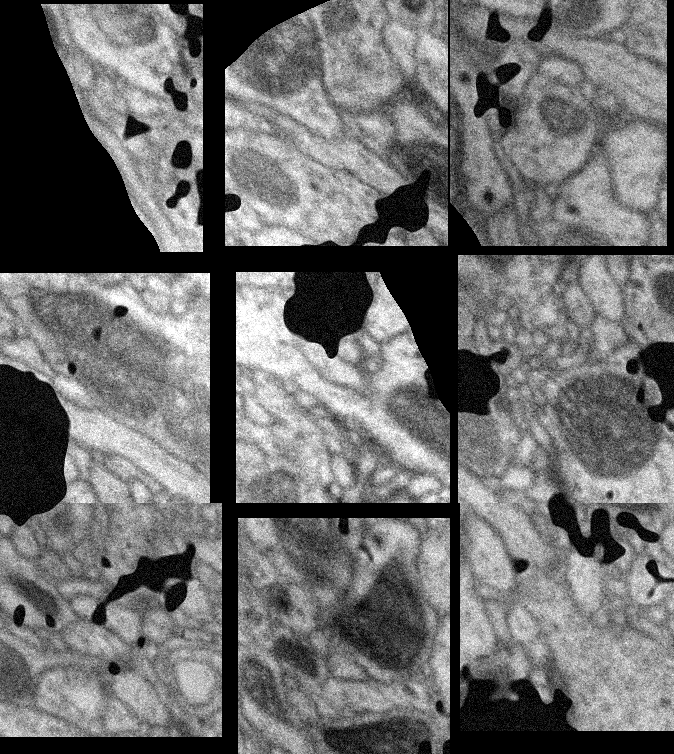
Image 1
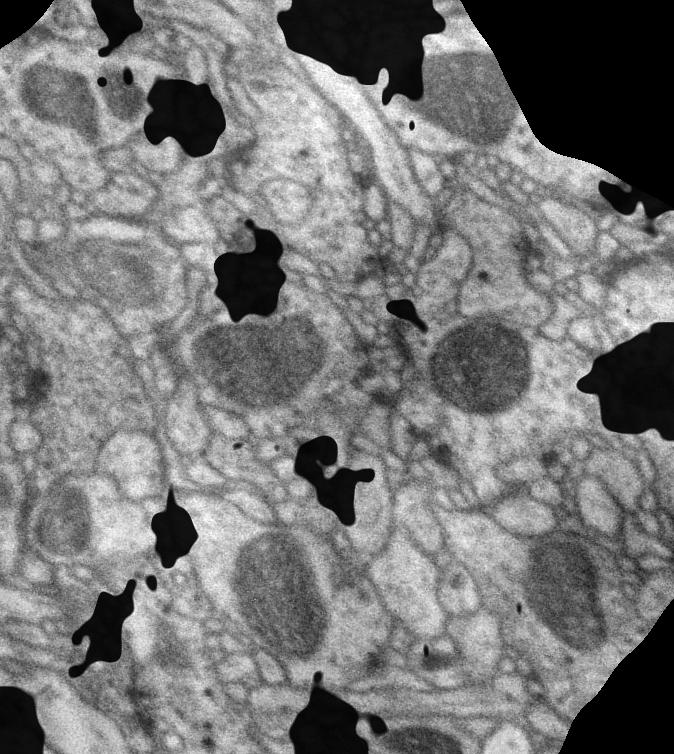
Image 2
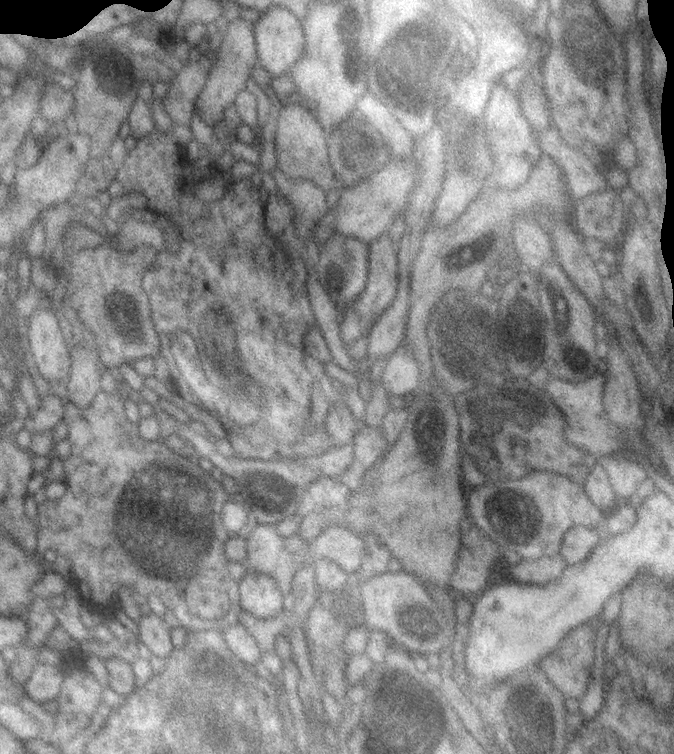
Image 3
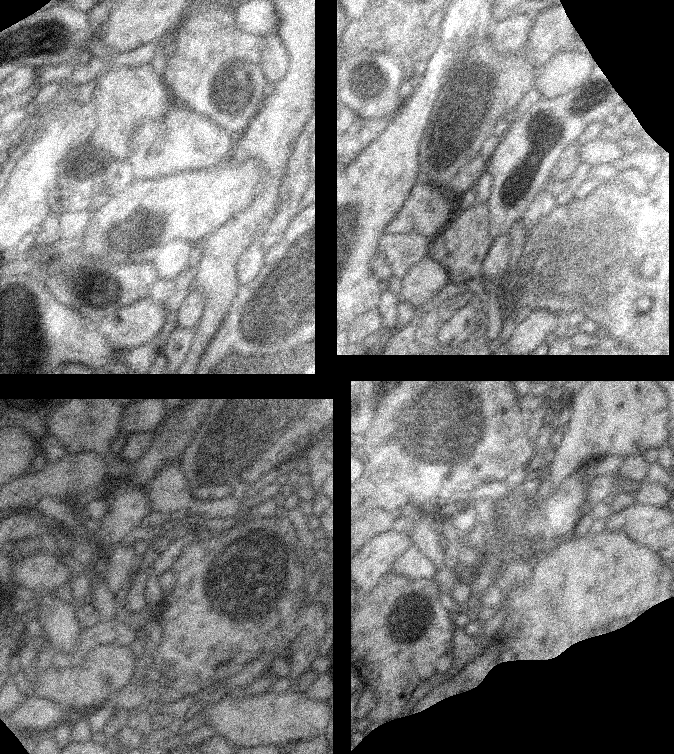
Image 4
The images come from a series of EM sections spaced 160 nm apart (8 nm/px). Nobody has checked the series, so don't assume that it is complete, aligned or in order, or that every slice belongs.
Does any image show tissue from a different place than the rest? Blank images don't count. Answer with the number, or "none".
none

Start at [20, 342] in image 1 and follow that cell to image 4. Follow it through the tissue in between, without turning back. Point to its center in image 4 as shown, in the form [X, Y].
[297, 179]

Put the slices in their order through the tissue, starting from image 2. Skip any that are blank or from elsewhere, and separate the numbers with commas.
2, 1, 4, 3

